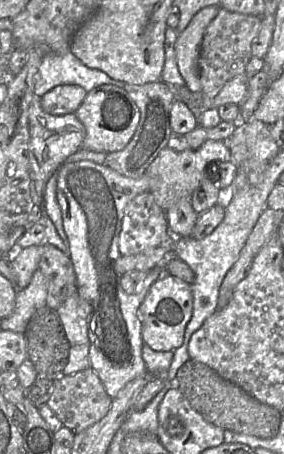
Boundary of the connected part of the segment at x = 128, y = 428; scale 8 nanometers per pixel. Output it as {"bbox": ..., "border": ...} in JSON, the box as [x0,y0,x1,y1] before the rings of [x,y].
{"bbox":[120,384,171,436],"border":[[[167,384],[141,411],[132,410],[120,426],[125,433],[142,432],[156,436],[158,429],[158,408],[171,384]]]}

